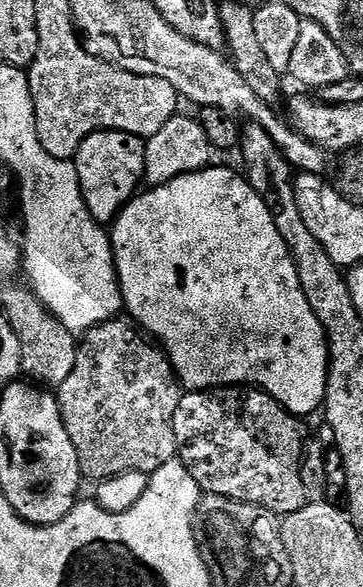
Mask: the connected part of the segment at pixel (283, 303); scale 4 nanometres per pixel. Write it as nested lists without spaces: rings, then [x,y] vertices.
[[[217,167],[201,168],[197,172],[183,174],[171,182],[145,190],[149,192],[142,191],[121,209],[121,213],[113,221],[113,261],[117,263],[117,280],[121,284],[124,311],[136,320],[150,337],[156,338],[164,345],[174,368],[177,369],[178,377],[183,378],[186,389],[212,390],[230,386],[256,386],[262,392],[275,397],[294,416],[306,418],[305,416],[311,415],[316,408],[318,411],[325,403],[325,393],[329,386],[329,341],[319,318],[307,302],[307,294],[303,294],[293,256],[289,253],[283,234],[279,234],[279,226],[275,226],[275,218],[267,202],[259,198],[257,191],[249,185],[248,179],[240,171],[237,173],[229,168]]]

